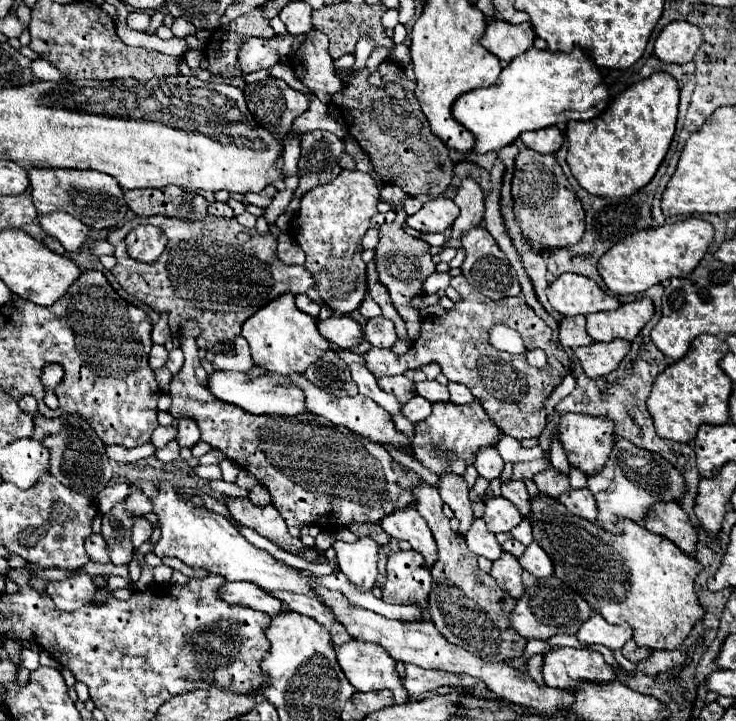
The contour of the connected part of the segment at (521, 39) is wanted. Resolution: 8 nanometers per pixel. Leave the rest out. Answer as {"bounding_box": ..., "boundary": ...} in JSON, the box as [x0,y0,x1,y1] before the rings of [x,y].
{"bounding_box":[480,19,536,63],"boundary":[[[498,19],[498,21],[490,21],[480,43],[490,53],[494,53],[502,63],[510,63],[516,55],[532,47],[534,37],[536,37],[534,27],[530,23],[512,25]]]}

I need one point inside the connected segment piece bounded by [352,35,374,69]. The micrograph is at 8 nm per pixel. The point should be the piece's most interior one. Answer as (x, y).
(364, 48)

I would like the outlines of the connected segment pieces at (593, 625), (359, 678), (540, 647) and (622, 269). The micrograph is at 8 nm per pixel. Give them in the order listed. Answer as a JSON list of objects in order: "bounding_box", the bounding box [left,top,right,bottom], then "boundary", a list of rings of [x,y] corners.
[{"bounding_box":[576,611,632,649],"boundary":[[[592,611],[590,619],[584,621],[576,633],[578,641],[582,645],[586,643],[602,643],[608,649],[622,649],[622,645],[632,639],[632,629],[628,623],[622,625],[610,625],[600,617],[600,613]]]},{"bounding_box":[336,639,410,705],"boundary":[[[352,639],[336,647],[336,655],[338,665],[342,667],[346,679],[356,687],[356,691],[390,689],[394,693],[394,703],[400,705],[410,701],[394,669],[396,661],[378,645]]]},{"bounding_box":[523,640,556,658],"boundary":[[[528,640],[526,648],[523,652],[523,656],[525,656],[526,658],[530,658],[537,653],[545,653],[546,651],[549,651],[553,648],[556,648],[556,646],[550,646],[549,644],[541,640]]]},{"bounding_box":[598,217,714,295],"boundary":[[[688,217],[678,223],[650,227],[628,235],[624,241],[618,241],[604,257],[598,261],[598,273],[604,279],[606,287],[616,295],[642,293],[656,283],[662,283],[672,277],[688,277],[706,255],[714,239],[714,229],[708,221],[700,217]]]}]

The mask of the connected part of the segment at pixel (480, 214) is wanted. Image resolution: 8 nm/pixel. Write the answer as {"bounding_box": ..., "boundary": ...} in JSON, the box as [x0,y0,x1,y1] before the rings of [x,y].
{"bounding_box":[450,177,484,239],"boundary":[[[470,177],[462,179],[458,193],[454,197],[454,203],[460,207],[460,215],[454,221],[450,237],[460,239],[462,233],[468,231],[468,227],[472,229],[474,225],[480,225],[484,219],[484,193],[482,193],[478,181],[470,179]]]}

